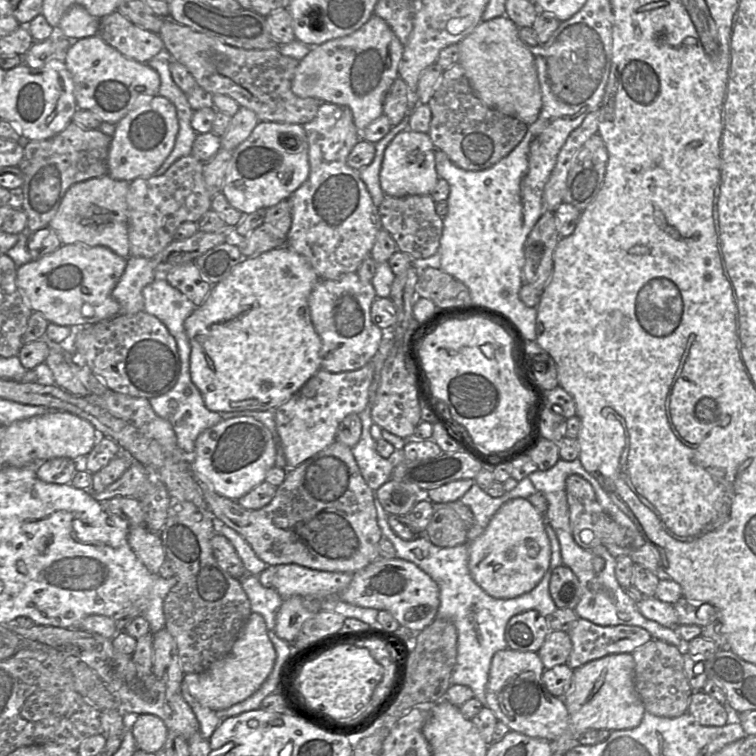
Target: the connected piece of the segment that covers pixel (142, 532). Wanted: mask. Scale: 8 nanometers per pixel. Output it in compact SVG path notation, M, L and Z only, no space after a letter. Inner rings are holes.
M130 525L128 543L150 573L159 574L166 552L159 536L145 525Z

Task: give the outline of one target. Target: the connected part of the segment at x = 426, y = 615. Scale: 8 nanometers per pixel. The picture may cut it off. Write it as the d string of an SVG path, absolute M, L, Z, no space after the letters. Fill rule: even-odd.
M379 557L367 567L353 573L350 584L339 598L355 606L385 610L403 626L419 633L436 618L440 605L437 583L412 562Z

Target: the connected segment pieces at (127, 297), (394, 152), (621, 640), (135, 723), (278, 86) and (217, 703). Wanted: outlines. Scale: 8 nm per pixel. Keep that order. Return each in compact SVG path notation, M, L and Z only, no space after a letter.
M130 255L125 270L112 291L120 305L119 314L144 311L143 289L156 279L152 259Z
M410 129L400 132L389 144L380 171L380 185L386 196L430 195L439 176L435 167L435 147L428 133Z
M579 617L575 625L567 633L570 635L572 641L572 650L566 664L571 669L576 669L592 660L607 655L632 653L636 648L652 639L651 634L640 626L599 626Z
M141 714L131 719L130 727L139 749L156 754L164 749L168 729L165 723L152 714Z
M166 18L158 32L164 48L170 53L172 60L184 65L195 79L197 85L212 95L222 94L234 99L240 107L253 111L260 121L283 124L304 125L317 115L321 105L315 98L300 98L291 90L292 79L299 61L281 54L279 49L243 49L227 45L219 39L197 32L185 25Z
M252 612L231 651L200 673L184 674L189 693L214 712L236 705L252 696L268 678L276 662L276 651L268 636L264 618Z

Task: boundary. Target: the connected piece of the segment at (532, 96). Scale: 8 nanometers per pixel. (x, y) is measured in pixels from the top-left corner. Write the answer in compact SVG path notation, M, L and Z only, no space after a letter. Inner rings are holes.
M507 16L481 21L469 35L458 43L460 53L458 63L463 67L474 93L484 104L530 126L538 119L541 112L541 88L535 57L520 39L518 29Z

